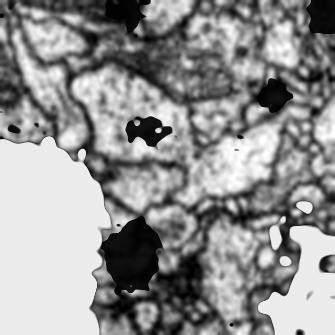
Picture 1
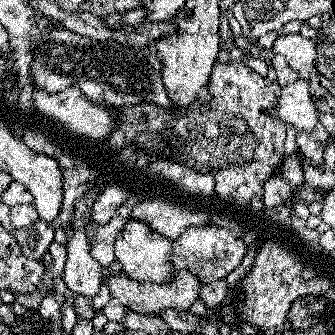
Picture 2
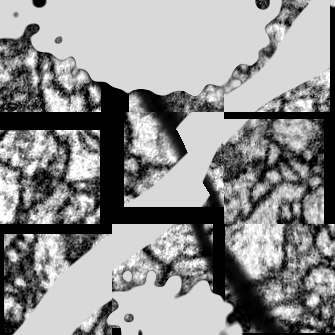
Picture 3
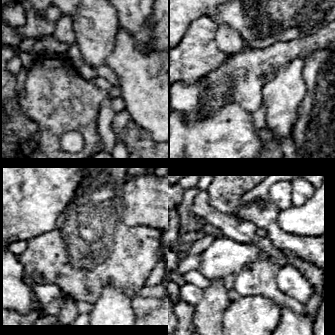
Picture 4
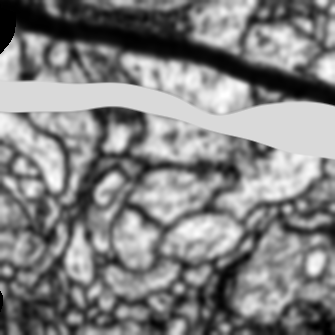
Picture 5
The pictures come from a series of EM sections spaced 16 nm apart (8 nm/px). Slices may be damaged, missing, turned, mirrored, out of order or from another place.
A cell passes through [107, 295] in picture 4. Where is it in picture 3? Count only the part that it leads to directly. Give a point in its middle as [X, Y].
[293, 129]

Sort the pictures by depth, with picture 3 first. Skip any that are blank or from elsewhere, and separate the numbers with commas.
3, 1, 2, 5, 4

